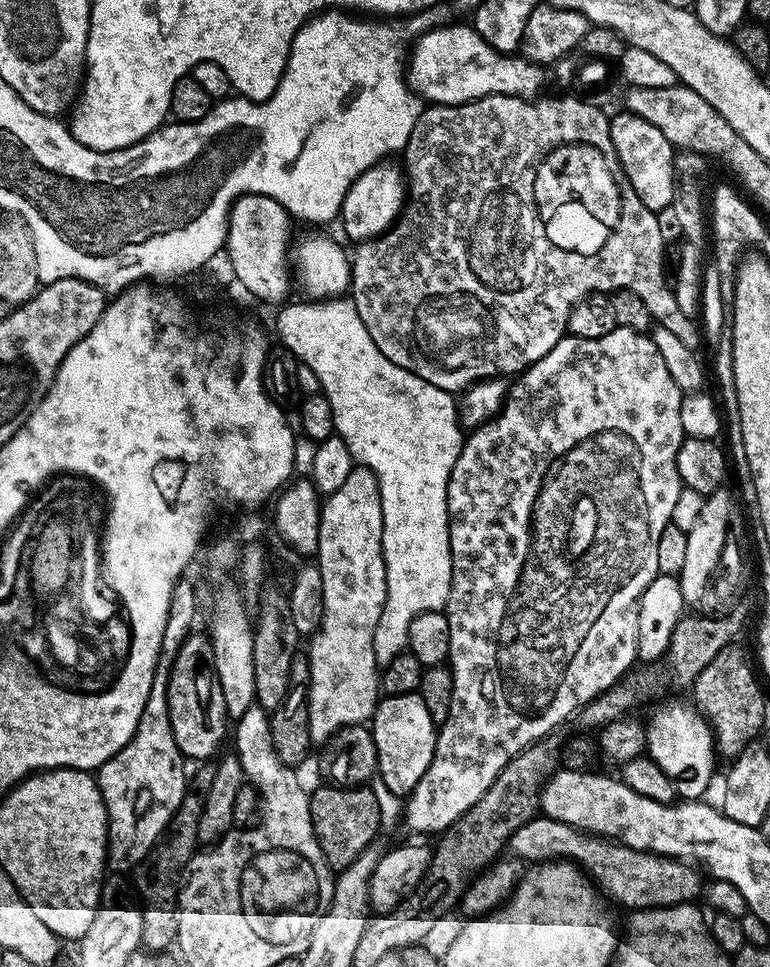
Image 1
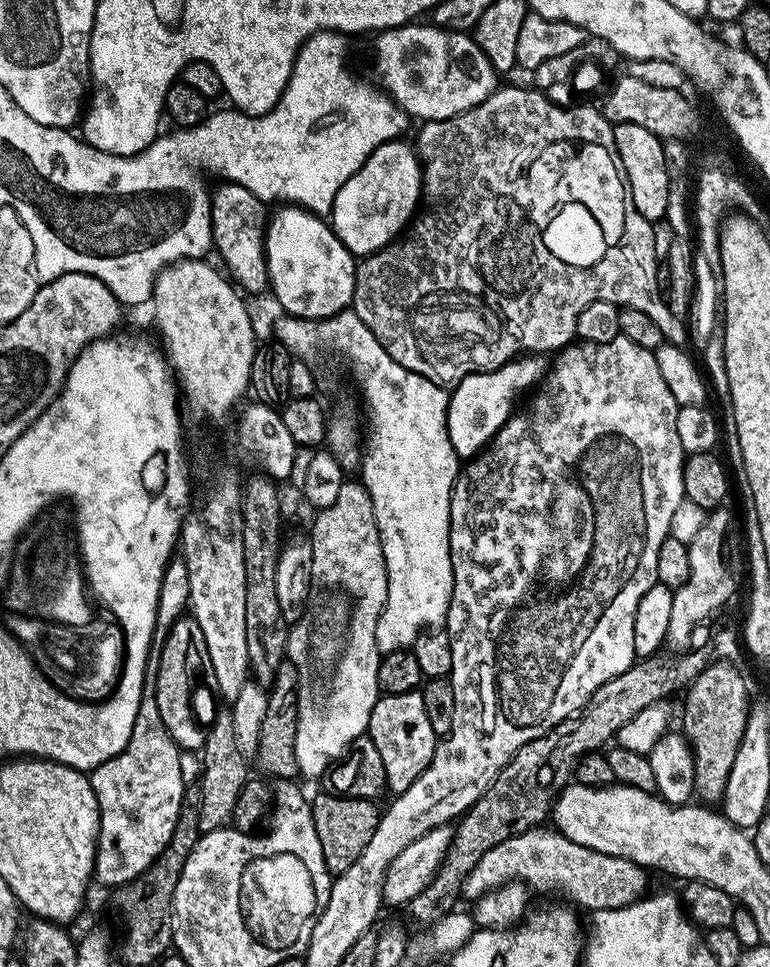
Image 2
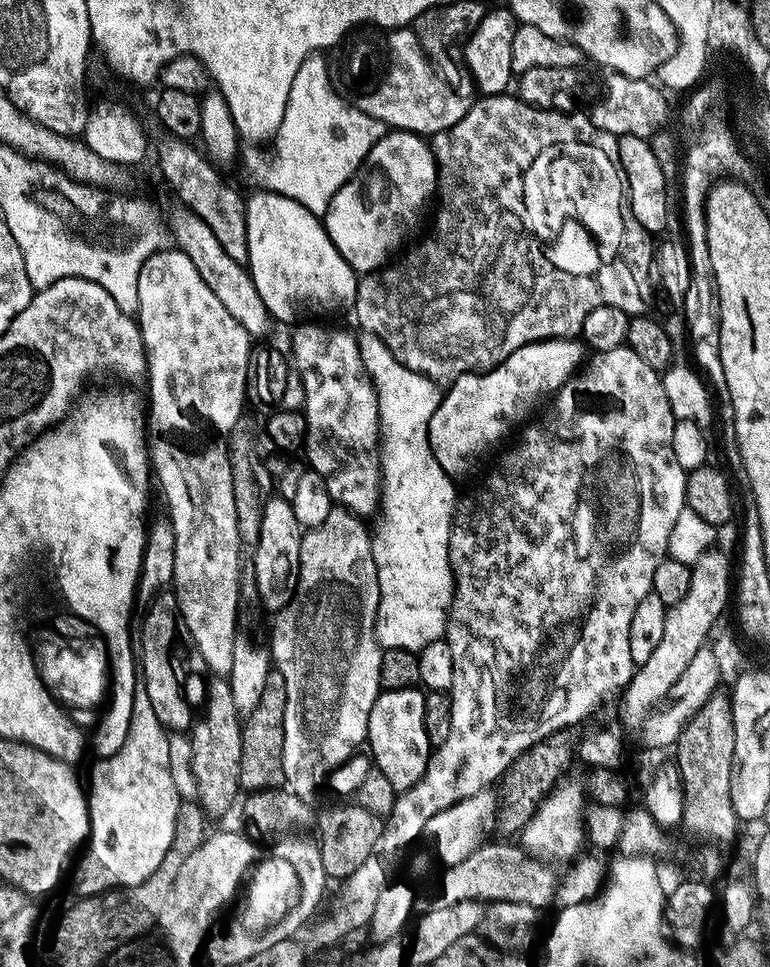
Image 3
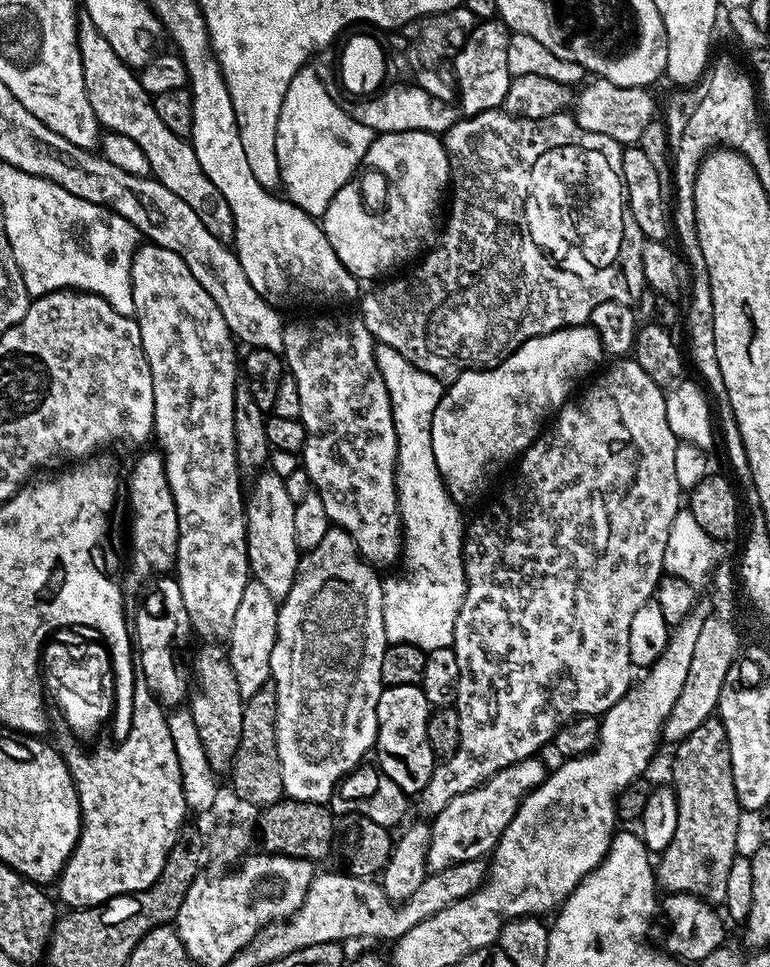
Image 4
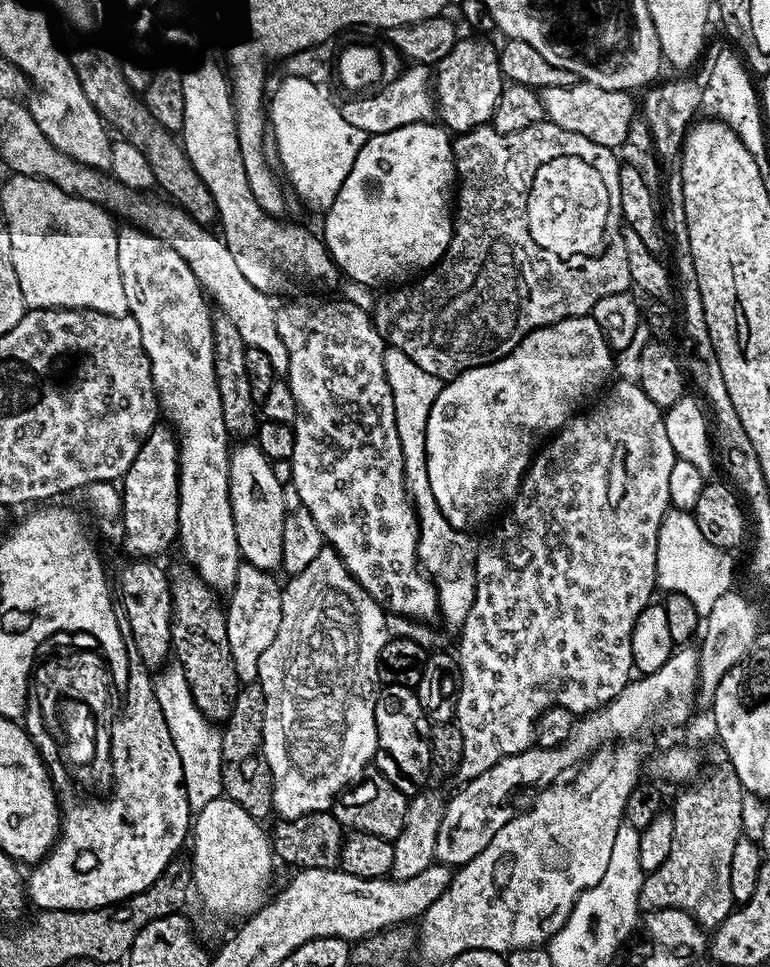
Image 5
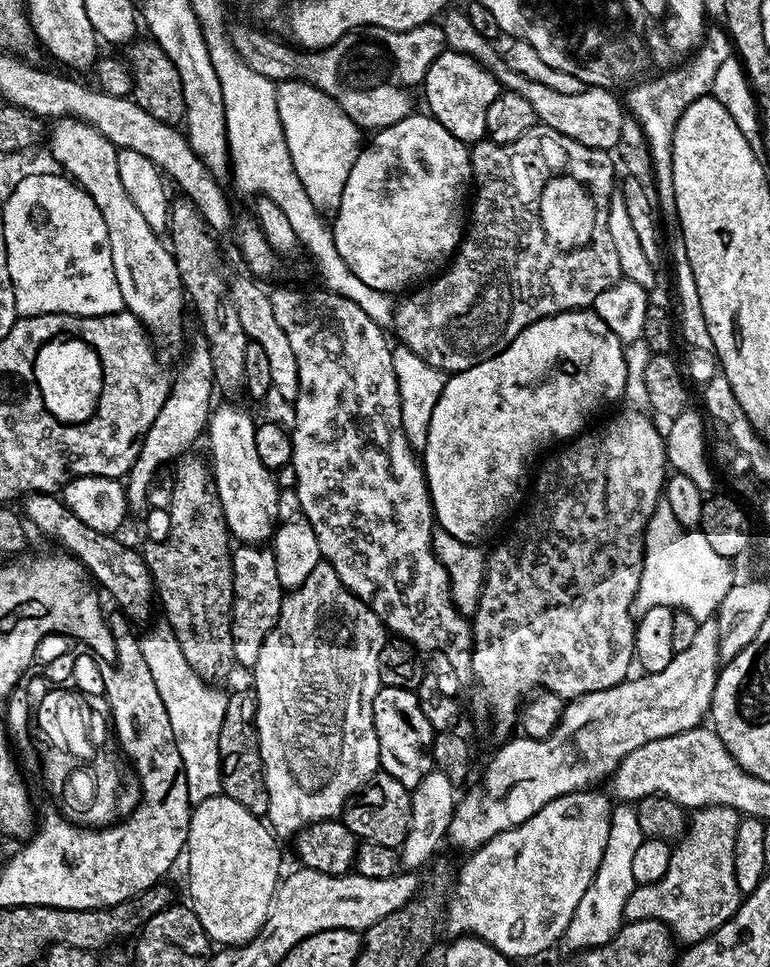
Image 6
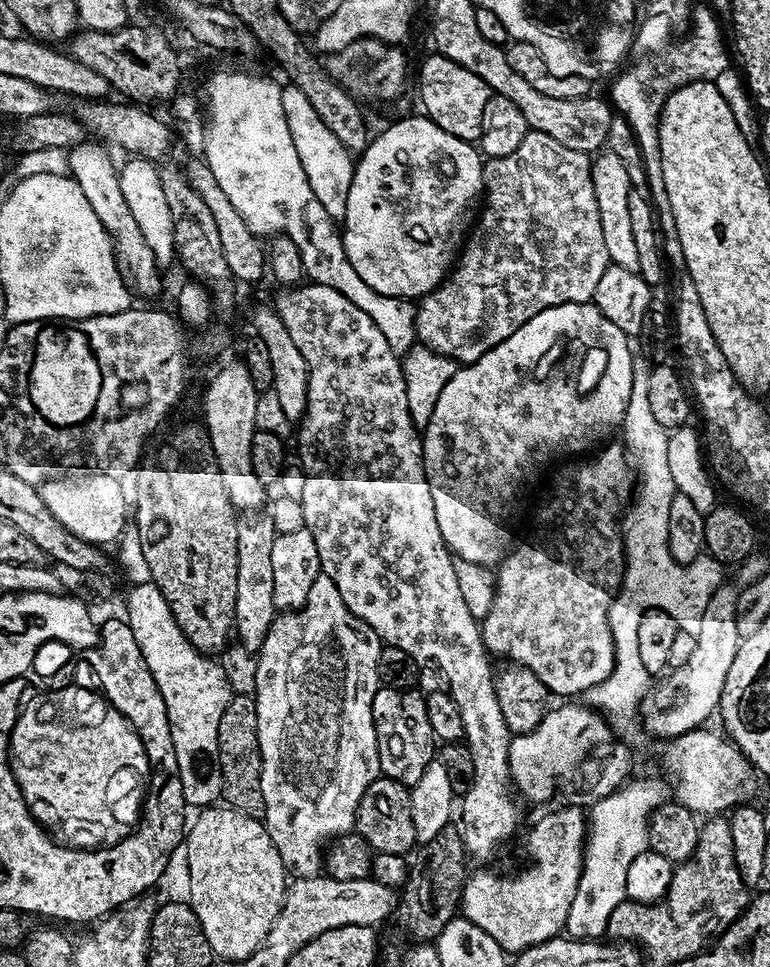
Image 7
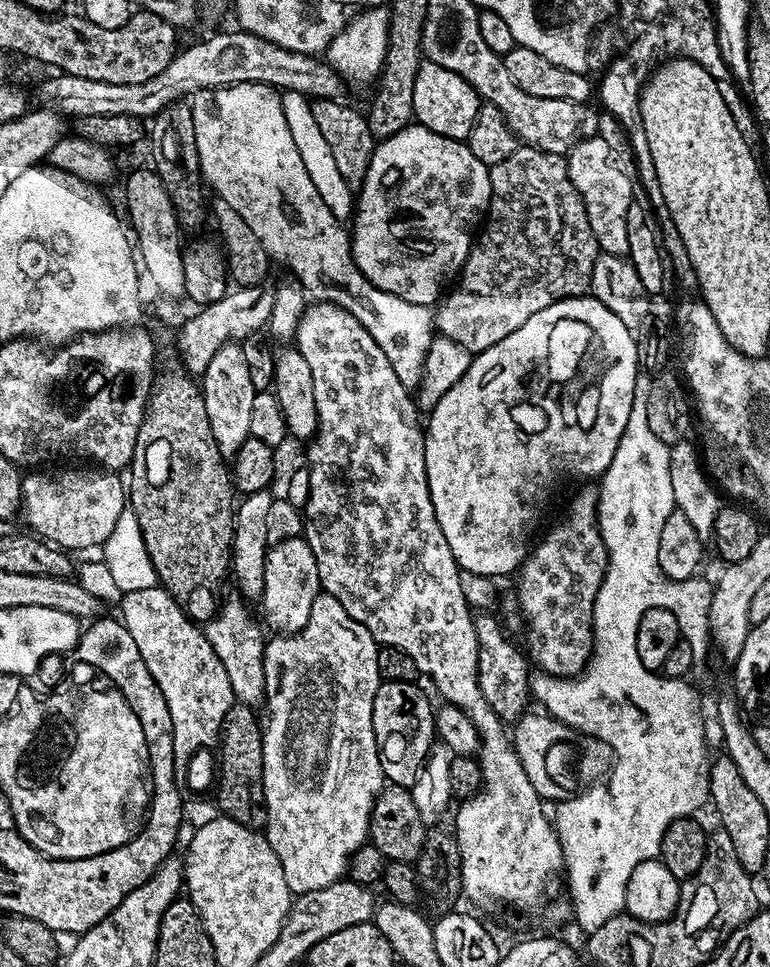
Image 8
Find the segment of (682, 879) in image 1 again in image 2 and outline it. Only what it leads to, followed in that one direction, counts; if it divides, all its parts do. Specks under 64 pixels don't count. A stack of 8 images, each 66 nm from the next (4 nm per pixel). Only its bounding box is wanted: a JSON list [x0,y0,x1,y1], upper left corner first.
[462,826,649,913]

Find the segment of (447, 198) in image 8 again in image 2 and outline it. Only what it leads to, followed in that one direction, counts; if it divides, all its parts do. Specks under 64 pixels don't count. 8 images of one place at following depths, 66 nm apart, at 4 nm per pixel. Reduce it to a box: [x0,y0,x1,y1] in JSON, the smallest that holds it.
[330,138,424,258]

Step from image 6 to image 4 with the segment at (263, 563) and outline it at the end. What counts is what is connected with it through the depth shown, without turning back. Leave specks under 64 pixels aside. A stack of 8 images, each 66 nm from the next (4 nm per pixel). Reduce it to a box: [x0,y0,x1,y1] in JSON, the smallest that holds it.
[226,578,278,698]

